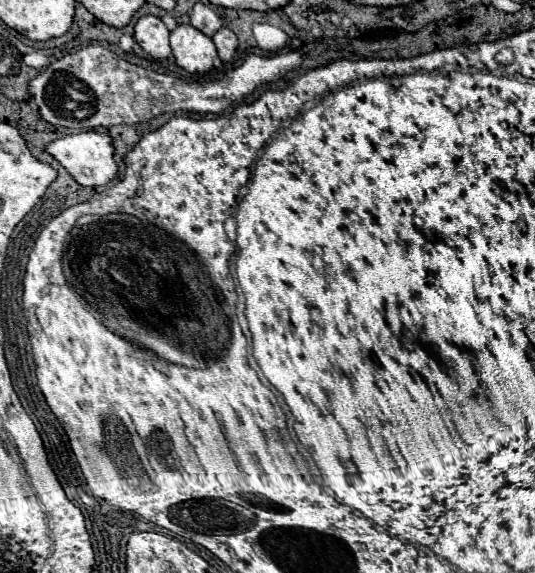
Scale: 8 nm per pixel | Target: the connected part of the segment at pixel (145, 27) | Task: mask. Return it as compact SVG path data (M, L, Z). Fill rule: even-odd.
M142 16L134 26L134 40L140 44L140 48L146 54L158 60L170 56L172 52L168 36L170 36L170 30L156 16Z

